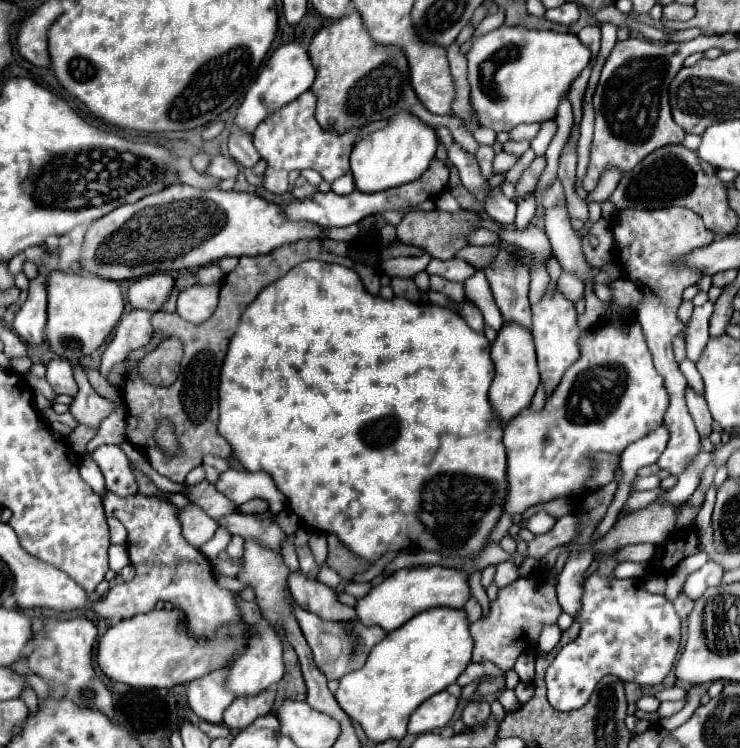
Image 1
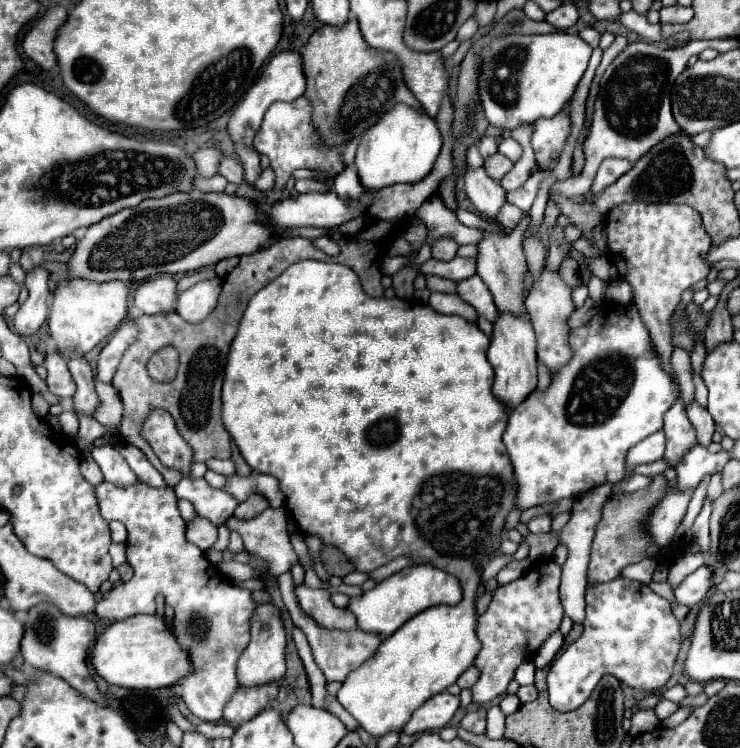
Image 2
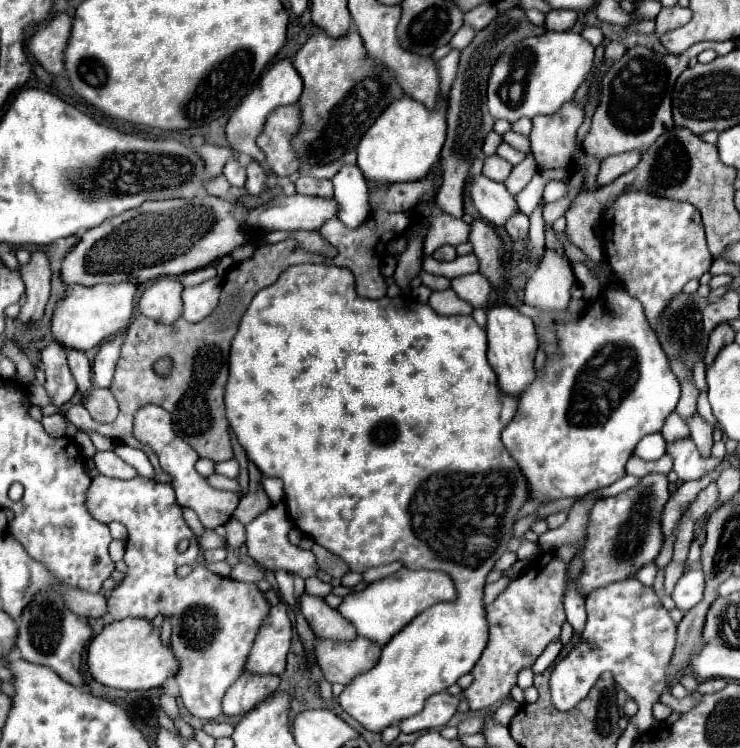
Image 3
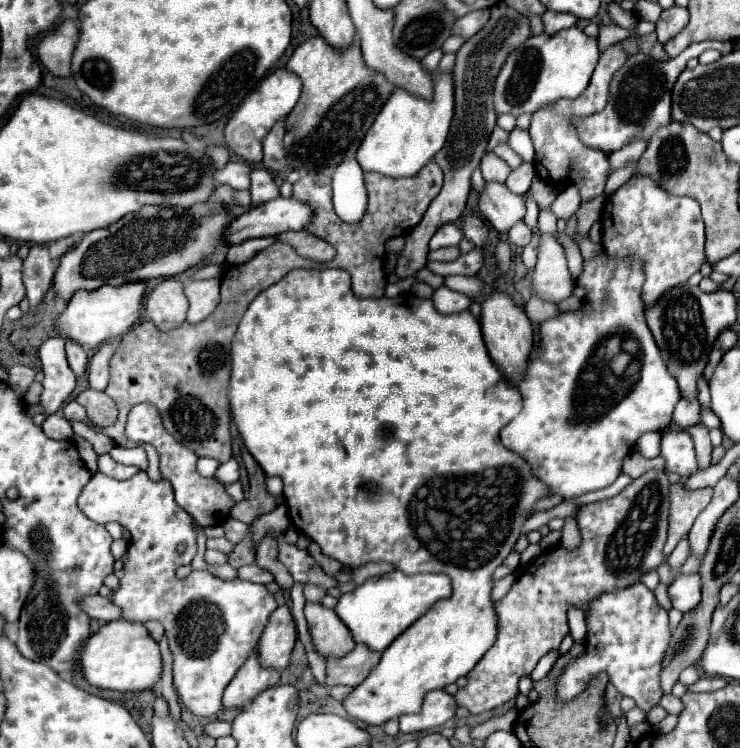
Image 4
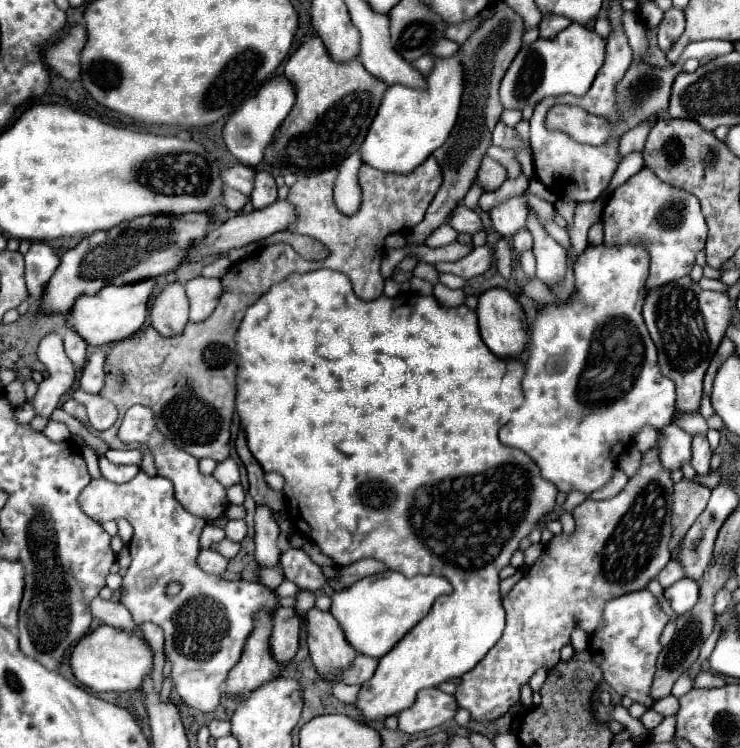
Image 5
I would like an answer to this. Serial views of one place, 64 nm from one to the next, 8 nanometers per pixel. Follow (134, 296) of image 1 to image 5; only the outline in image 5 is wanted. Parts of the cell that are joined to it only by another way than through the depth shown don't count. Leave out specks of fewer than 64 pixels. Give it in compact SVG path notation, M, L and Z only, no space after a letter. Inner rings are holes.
M180 282L168 284L150 306L152 326L166 338L178 336L188 324L188 298Z

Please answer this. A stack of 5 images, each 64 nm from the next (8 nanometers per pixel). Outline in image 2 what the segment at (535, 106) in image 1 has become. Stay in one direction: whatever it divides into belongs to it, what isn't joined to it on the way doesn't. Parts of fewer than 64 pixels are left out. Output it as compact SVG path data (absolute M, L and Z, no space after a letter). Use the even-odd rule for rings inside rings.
M550 32L540 36L508 36L494 40L480 56L480 98L492 126L514 130L522 122L556 116L570 102L574 88L588 68L592 46L578 34Z

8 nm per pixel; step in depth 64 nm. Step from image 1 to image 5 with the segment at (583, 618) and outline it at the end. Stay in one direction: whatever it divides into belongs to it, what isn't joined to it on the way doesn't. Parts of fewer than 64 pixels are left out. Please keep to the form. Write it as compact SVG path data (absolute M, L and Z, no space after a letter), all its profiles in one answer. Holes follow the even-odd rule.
M640 590L610 600L604 610L604 620L606 626L590 636L588 652L602 670L604 682L608 682L612 690L636 702L642 702L648 708L654 702L648 696L648 688L652 686L656 658L662 650L658 640L664 626L668 624L668 616L662 612L660 602L652 596L650 590Z

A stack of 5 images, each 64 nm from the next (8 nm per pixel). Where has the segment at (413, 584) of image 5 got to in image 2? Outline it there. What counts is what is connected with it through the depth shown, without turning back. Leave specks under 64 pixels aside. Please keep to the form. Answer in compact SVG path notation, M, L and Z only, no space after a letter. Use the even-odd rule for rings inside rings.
M408 566L392 574L390 578L378 582L368 592L360 596L352 596L346 608L356 616L358 628L362 632L388 638L418 612L436 604L456 604L460 598L462 598L462 588L452 574L432 566Z

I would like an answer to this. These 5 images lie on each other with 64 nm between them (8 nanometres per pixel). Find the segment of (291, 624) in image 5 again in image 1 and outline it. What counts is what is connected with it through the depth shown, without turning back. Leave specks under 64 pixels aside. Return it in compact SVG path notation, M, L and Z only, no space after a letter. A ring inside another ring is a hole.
M244 602L242 608L244 608L244 620L252 632L252 640L250 640L248 648L234 662L230 676L228 676L228 688L236 696L252 696L266 688L272 688L284 676L282 638L278 636L278 630L268 620L264 620L264 614L260 612L260 606L256 602Z

